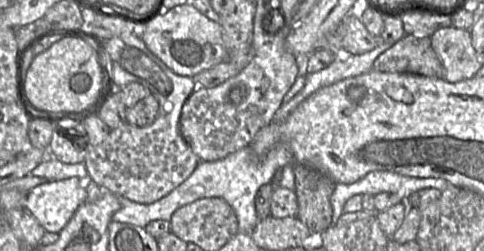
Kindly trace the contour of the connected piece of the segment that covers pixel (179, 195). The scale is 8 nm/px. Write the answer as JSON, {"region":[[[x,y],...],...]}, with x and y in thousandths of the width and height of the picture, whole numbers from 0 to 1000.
{"region":[[[583,570],[568,578],[539,637],[527,629],[519,582],[510,582],[457,637],[413,645],[378,729],[318,809],[289,813],[242,777],[250,825],[233,857],[231,876],[300,908],[318,876],[351,880],[364,837],[411,793],[459,789],[483,833],[494,924],[521,932],[535,884],[527,833],[529,769],[541,737],[560,729],[566,689],[591,657],[607,657],[595,578]]]}

